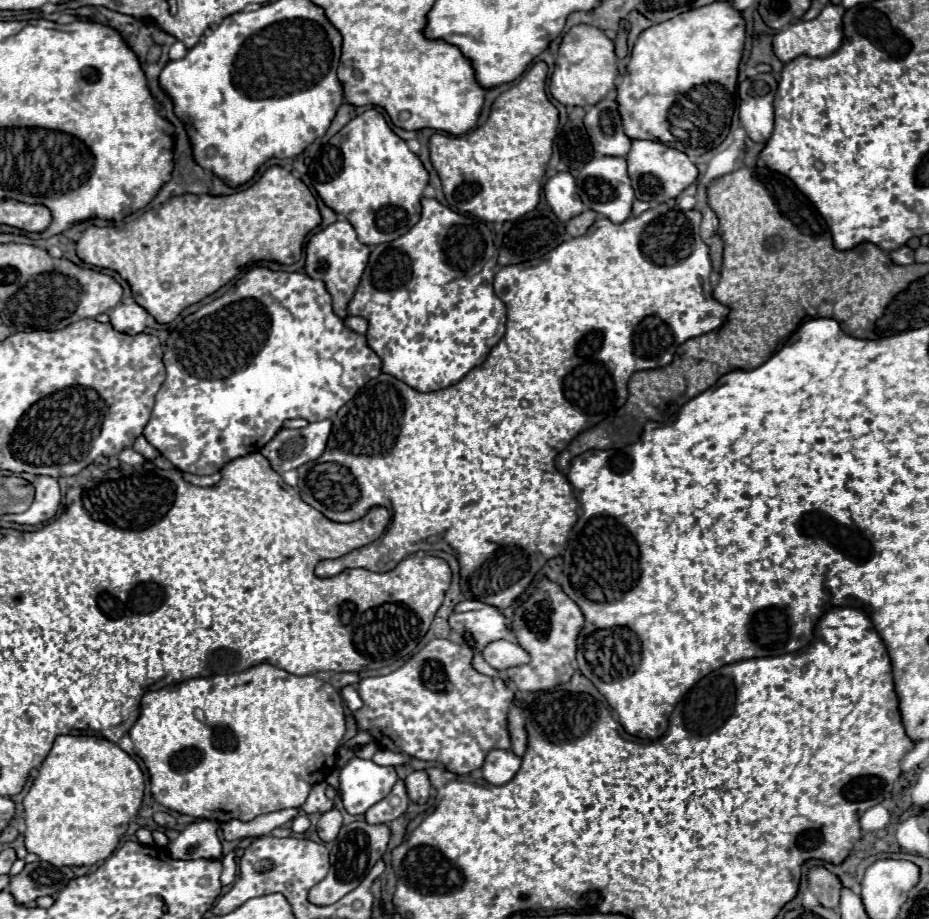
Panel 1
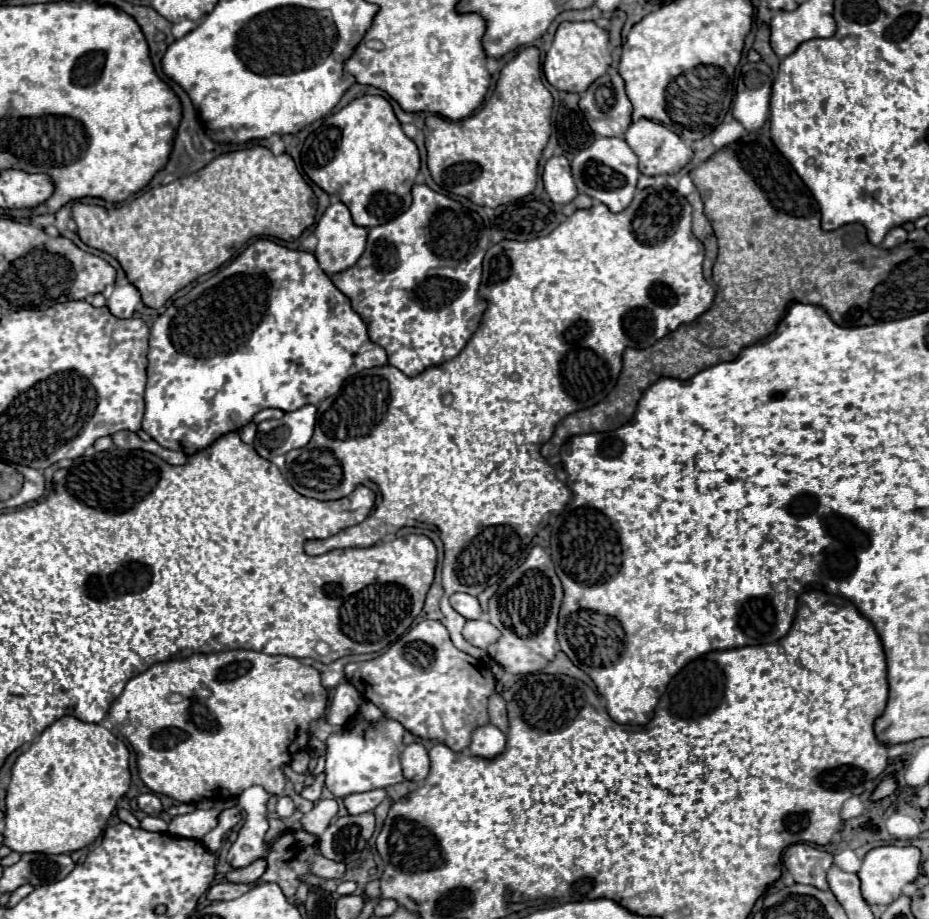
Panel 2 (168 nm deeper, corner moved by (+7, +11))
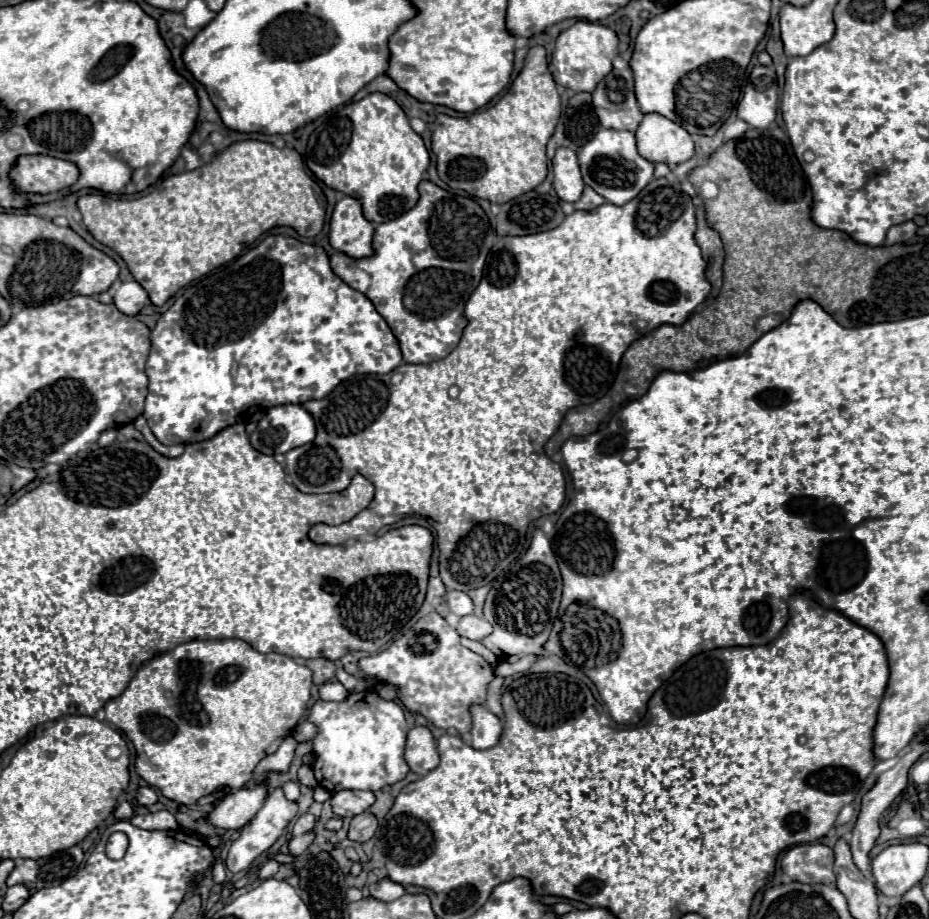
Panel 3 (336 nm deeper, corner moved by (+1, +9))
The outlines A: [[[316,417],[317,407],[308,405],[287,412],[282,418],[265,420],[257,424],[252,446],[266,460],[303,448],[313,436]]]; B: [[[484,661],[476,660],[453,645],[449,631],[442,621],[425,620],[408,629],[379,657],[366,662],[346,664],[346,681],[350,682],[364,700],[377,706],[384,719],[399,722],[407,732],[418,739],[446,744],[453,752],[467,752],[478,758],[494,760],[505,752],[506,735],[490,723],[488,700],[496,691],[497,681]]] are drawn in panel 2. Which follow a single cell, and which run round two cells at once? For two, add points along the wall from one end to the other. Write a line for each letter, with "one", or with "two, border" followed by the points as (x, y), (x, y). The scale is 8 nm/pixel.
A: one
B: two, border (490, 723), (480, 725), (471, 734), (467, 751)

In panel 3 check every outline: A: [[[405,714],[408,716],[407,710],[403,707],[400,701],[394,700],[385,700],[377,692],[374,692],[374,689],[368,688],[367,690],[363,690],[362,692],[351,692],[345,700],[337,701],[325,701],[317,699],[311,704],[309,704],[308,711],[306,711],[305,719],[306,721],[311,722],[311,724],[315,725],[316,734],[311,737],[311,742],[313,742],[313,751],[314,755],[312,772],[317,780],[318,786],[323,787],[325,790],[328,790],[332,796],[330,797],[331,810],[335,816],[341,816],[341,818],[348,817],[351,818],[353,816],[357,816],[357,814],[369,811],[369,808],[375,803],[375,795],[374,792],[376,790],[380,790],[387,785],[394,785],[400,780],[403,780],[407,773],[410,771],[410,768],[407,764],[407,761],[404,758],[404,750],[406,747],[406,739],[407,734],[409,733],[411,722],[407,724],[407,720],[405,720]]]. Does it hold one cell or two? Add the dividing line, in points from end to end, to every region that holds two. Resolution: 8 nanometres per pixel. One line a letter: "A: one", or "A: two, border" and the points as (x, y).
A: two, border (373, 792), (369, 789), (340, 789), (332, 794)

